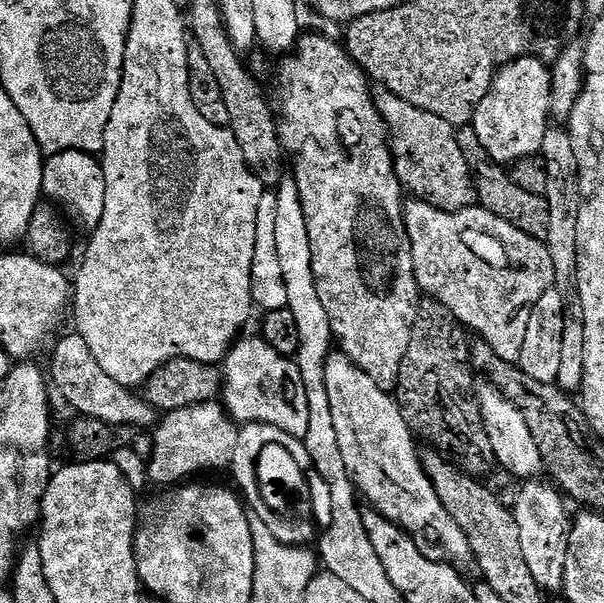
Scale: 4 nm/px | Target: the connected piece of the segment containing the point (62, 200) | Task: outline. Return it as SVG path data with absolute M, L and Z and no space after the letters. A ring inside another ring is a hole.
M68 149L46 156L41 191L44 200L56 205L74 230L82 229L85 235L89 235L99 227L103 207L107 207L107 179L100 160L94 154Z

